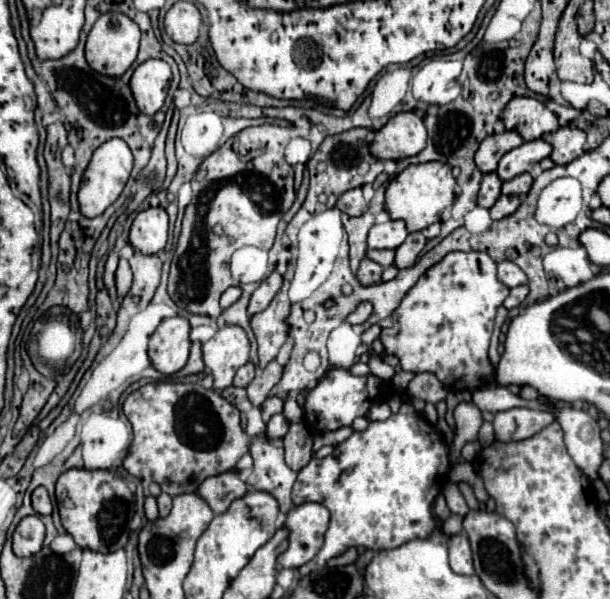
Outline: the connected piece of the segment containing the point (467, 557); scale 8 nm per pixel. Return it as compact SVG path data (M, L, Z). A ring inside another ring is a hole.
M456 534L450 538L448 544L448 554L450 554L450 568L456 574L474 574L474 566L472 566L472 550L470 550L470 542L464 534Z

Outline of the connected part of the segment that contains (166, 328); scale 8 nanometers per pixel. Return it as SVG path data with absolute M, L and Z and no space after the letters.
M182 316L166 318L150 336L148 356L156 370L170 376L182 370L190 354L190 324Z

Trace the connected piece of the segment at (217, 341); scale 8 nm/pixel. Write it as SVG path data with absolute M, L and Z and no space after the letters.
M224 326L214 338L202 344L202 358L214 376L214 390L232 386L234 374L248 362L250 342L240 326Z

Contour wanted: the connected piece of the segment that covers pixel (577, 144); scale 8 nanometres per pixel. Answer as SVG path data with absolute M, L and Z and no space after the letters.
M566 126L566 128L558 128L556 132L548 132L542 136L542 140L554 146L550 158L556 164L570 164L572 160L582 156L586 150L586 132L574 126Z

